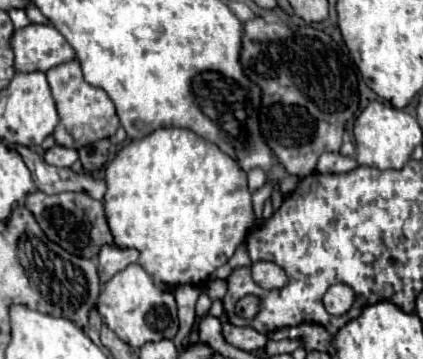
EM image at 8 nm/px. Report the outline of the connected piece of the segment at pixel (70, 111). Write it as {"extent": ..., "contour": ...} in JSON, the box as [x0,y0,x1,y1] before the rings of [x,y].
{"extent":[46,59,120,149],"contour":[[[76,59],[52,67],[50,71],[46,71],[46,77],[52,87],[52,95],[54,95],[54,101],[58,107],[58,115],[60,115],[60,123],[54,129],[54,139],[58,145],[64,145],[70,149],[80,149],[82,145],[86,145],[90,141],[112,137],[116,133],[116,129],[120,127],[120,121],[116,115],[114,103],[110,101],[110,97],[106,95],[104,89],[92,87],[90,83],[84,81],[80,63]]]}

